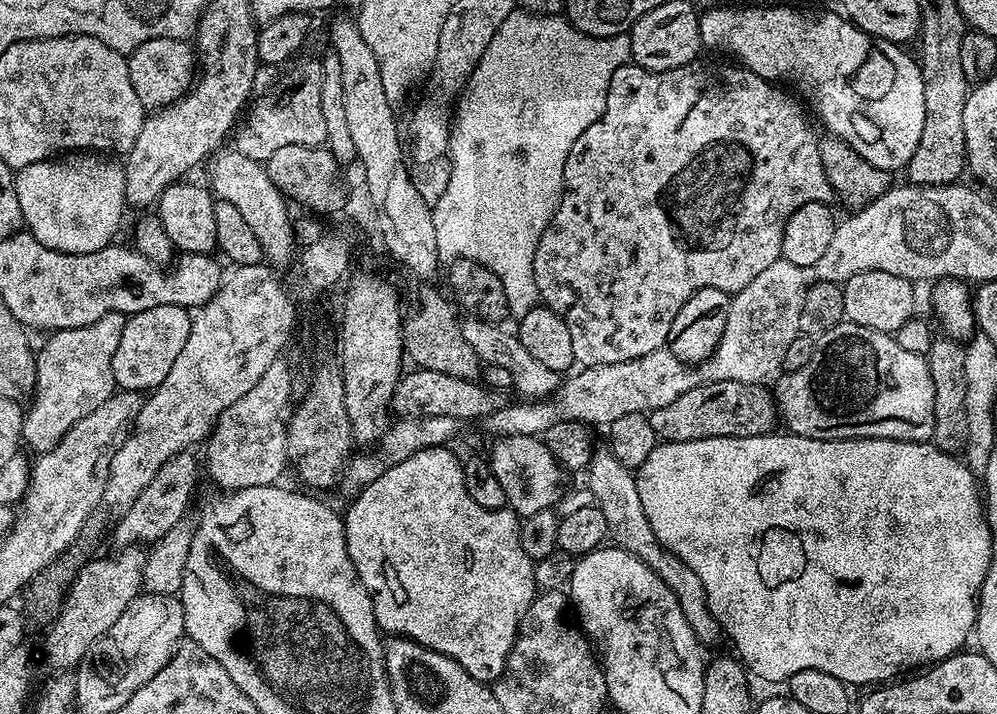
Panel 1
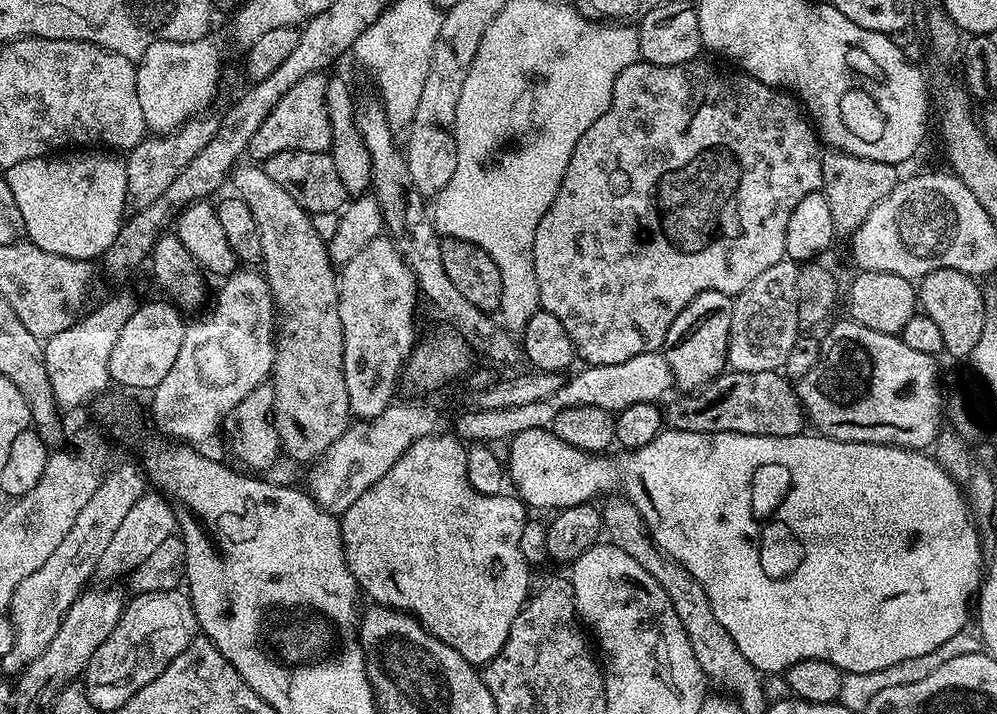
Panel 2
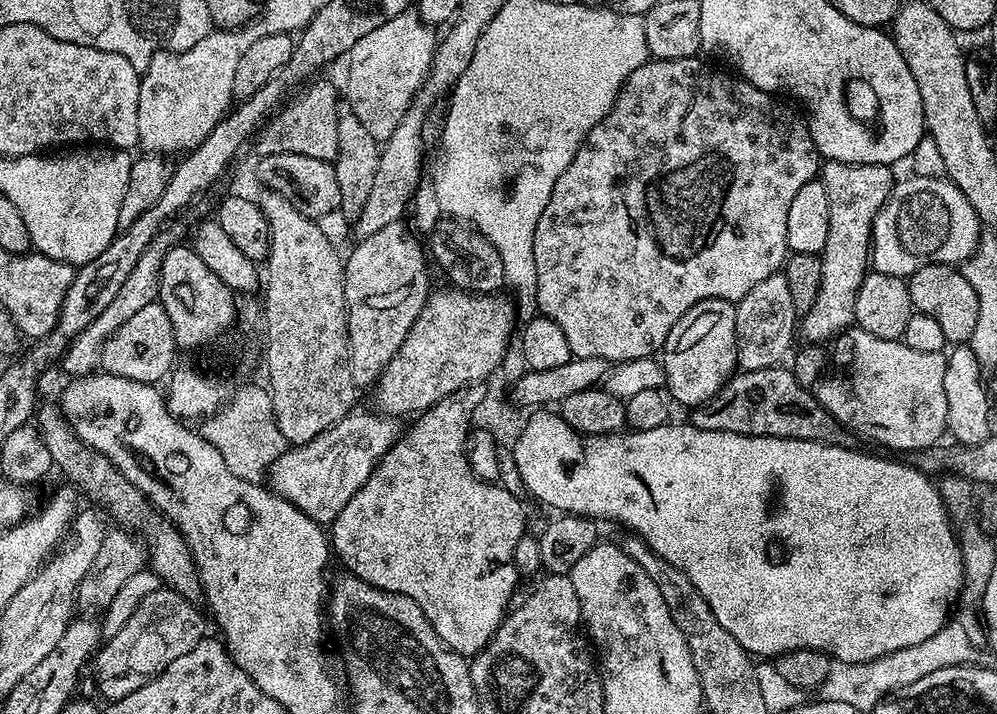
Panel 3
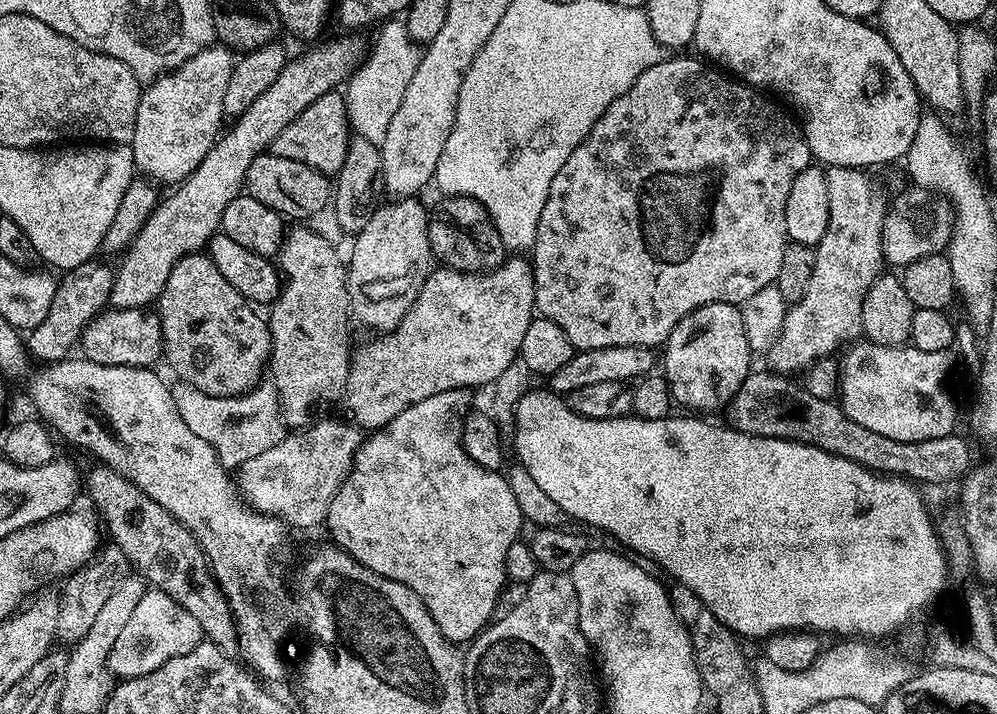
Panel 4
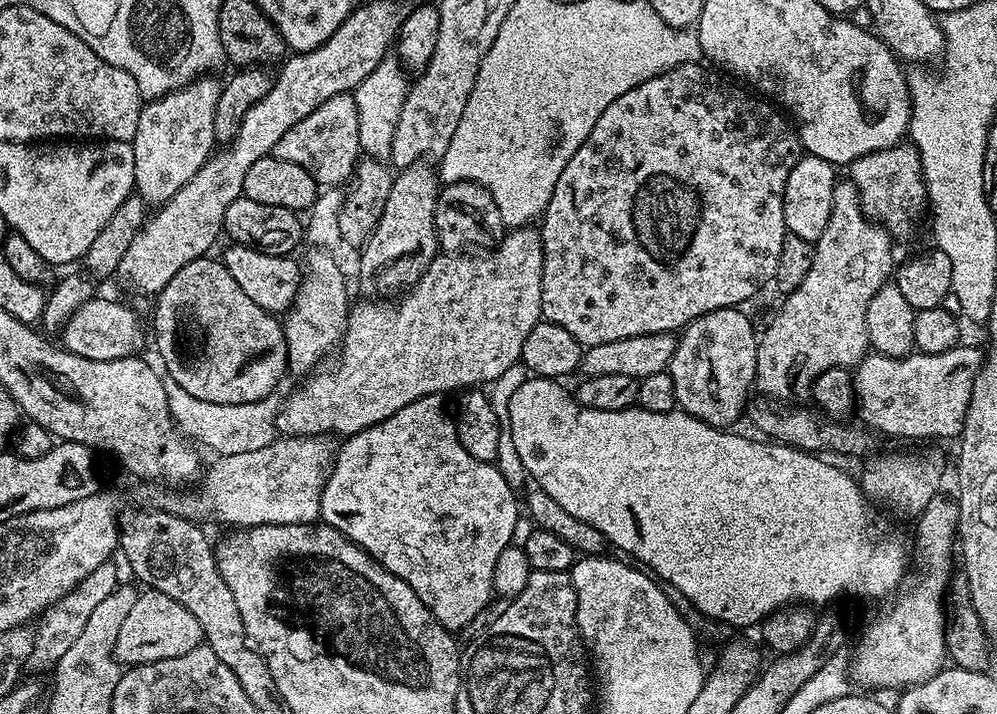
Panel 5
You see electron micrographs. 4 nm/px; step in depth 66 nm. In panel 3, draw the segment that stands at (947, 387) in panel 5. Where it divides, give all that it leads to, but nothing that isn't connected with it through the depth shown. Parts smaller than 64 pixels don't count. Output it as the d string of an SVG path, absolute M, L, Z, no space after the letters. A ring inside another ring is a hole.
M849 326L831 341L828 367L814 386L814 395L816 401L842 427L857 437L877 440L878 443L893 448L896 451L893 453L896 454L919 452L921 448L931 448L932 445L941 443L947 429L946 392L943 389L945 357L944 352L922 354L918 350L910 350L910 346L900 340L874 338L874 334L859 326Z

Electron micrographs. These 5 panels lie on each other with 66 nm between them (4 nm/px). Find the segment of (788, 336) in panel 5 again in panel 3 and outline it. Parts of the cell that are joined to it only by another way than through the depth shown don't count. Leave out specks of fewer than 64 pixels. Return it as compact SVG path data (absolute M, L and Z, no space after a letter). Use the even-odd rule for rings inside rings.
M824 160L818 178L826 186L826 203L830 206L830 227L826 229L826 246L819 253L822 262L822 282L814 306L803 313L798 328L808 342L828 342L840 335L855 321L854 302L858 286L870 271L872 227L874 218L892 193L893 169L886 164L851 164Z

